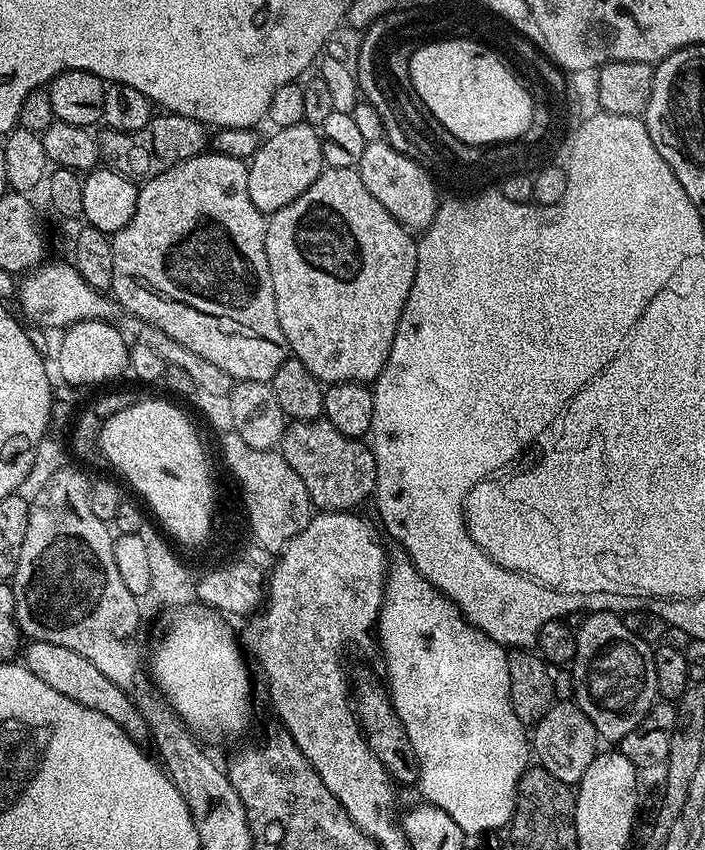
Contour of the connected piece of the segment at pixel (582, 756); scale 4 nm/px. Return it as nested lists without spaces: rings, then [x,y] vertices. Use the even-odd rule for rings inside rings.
[[[574,702],[553,703],[549,712],[534,725],[530,732],[530,748],[538,759],[539,767],[546,769],[554,778],[564,784],[575,786],[579,784],[582,774],[586,774],[586,766],[598,754],[598,737],[596,728],[586,718],[584,711]]]

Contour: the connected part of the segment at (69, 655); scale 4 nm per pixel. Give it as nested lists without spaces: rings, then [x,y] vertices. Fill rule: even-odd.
[[[32,640],[29,645],[29,648],[27,645],[23,649],[23,663],[31,672],[38,674],[46,686],[58,690],[58,694],[66,694],[66,698],[74,698],[74,702],[90,710],[98,710],[98,714],[106,714],[106,718],[118,722],[118,726],[122,726],[122,730],[126,730],[128,737],[136,744],[144,746],[149,743],[150,729],[143,711],[138,706],[136,708],[128,698],[129,693],[110,682],[110,678],[106,678],[106,674],[102,674],[102,670],[98,670],[90,658],[82,658],[82,654],[77,654],[66,646],[54,646],[54,642]]]

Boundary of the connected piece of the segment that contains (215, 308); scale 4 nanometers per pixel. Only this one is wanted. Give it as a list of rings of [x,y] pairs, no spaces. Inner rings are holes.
[[[205,150],[198,156],[191,156],[188,160],[178,162],[170,166],[157,176],[151,176],[149,180],[143,181],[139,185],[136,193],[136,205],[134,206],[134,216],[126,222],[117,232],[111,233],[112,241],[112,287],[111,295],[114,297],[117,305],[125,313],[131,314],[145,320],[147,324],[152,324],[158,330],[166,334],[176,336],[182,346],[194,350],[206,360],[218,366],[221,370],[226,370],[233,381],[253,380],[254,382],[270,382],[282,366],[282,362],[290,359],[290,349],[286,342],[286,334],[282,334],[282,326],[278,322],[278,310],[274,306],[274,282],[270,282],[270,266],[266,262],[266,230],[268,221],[265,213],[254,206],[248,193],[248,164],[239,156],[227,156],[213,150]],[[176,304],[186,304],[192,313],[188,317],[180,316],[176,320]]]

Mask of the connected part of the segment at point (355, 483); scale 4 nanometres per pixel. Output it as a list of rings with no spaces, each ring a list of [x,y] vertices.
[[[301,418],[285,423],[278,445],[280,455],[290,462],[290,470],[306,482],[313,505],[329,512],[359,509],[364,499],[373,495],[376,487],[376,463],[371,447],[359,439],[344,436],[323,418]]]

